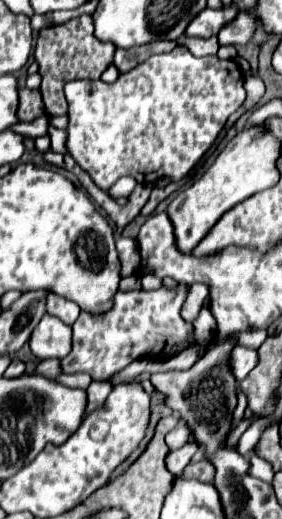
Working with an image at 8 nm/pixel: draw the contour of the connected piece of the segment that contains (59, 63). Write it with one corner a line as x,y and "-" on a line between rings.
79,16
65,24
57,24
57,26
49,26
41,30
37,38
37,46
35,46
35,60
37,60
38,71
42,76
41,93
45,112
52,116
66,114
68,102
64,94
65,82
72,78
73,80
75,78
100,79
103,70
113,62
113,52
115,52
113,44
99,42
95,38
91,16

